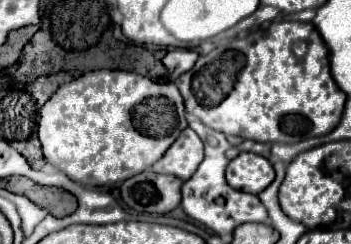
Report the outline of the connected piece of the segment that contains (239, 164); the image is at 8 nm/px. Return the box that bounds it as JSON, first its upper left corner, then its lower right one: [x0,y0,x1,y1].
[227,153,275,193]

